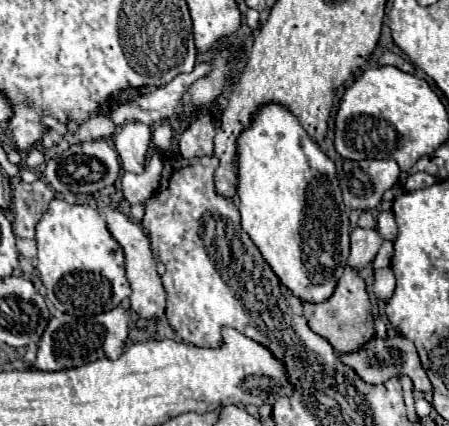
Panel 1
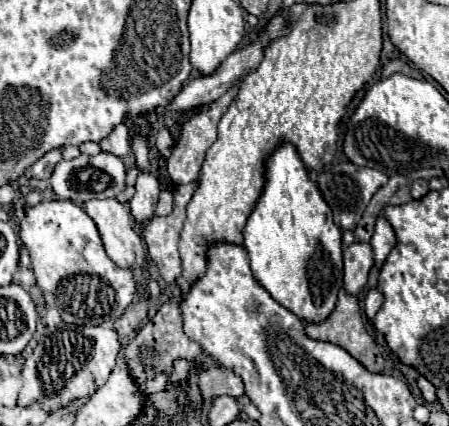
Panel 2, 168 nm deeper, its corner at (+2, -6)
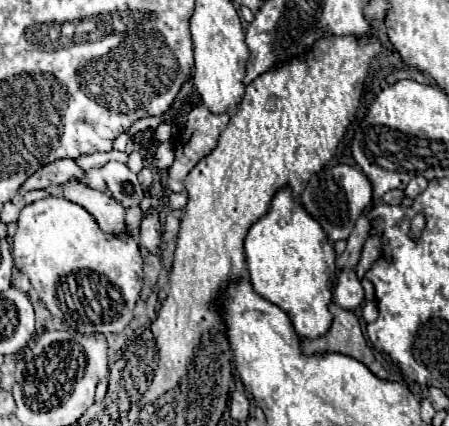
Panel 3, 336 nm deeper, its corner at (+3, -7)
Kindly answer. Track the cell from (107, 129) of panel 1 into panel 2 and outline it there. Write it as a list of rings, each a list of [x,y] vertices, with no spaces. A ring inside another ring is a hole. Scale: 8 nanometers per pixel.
[[[119,124],[111,134],[109,138],[101,140],[101,148],[119,156],[119,158],[125,158],[129,156],[131,152],[131,136],[129,136],[129,128],[125,124]]]

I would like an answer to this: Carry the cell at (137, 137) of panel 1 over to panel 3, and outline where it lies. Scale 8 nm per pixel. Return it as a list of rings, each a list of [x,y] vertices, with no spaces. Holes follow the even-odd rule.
[[[152,205],[148,215],[142,215],[140,221],[140,245],[152,253],[156,253],[160,249],[162,243],[162,225],[158,219],[158,209]]]

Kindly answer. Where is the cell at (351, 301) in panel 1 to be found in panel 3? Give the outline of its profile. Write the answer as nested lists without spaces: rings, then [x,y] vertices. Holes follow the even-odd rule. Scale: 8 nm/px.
[[[330,303],[330,313],[334,313],[334,321],[328,333],[316,339],[302,339],[300,343],[302,351],[308,355],[318,353],[318,351],[344,353],[362,361],[376,377],[386,379],[386,371],[382,363],[376,363],[376,357],[362,335],[362,329],[354,311],[348,311],[348,309],[338,307],[336,303]]]

